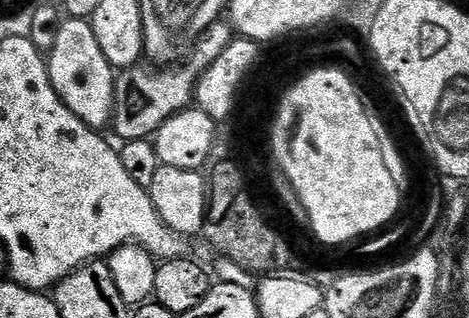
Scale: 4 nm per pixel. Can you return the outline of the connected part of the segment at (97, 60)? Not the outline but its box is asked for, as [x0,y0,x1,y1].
[47,17,115,131]

